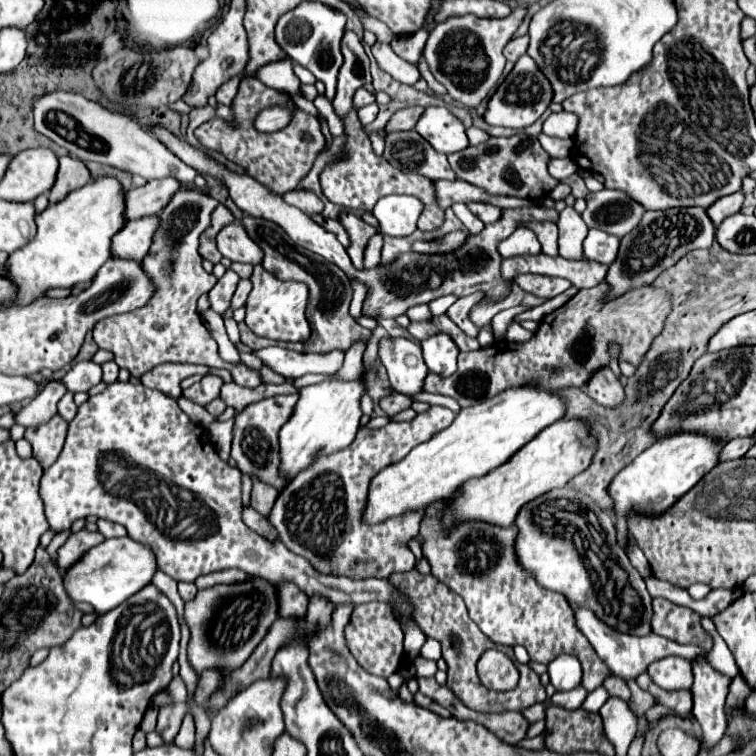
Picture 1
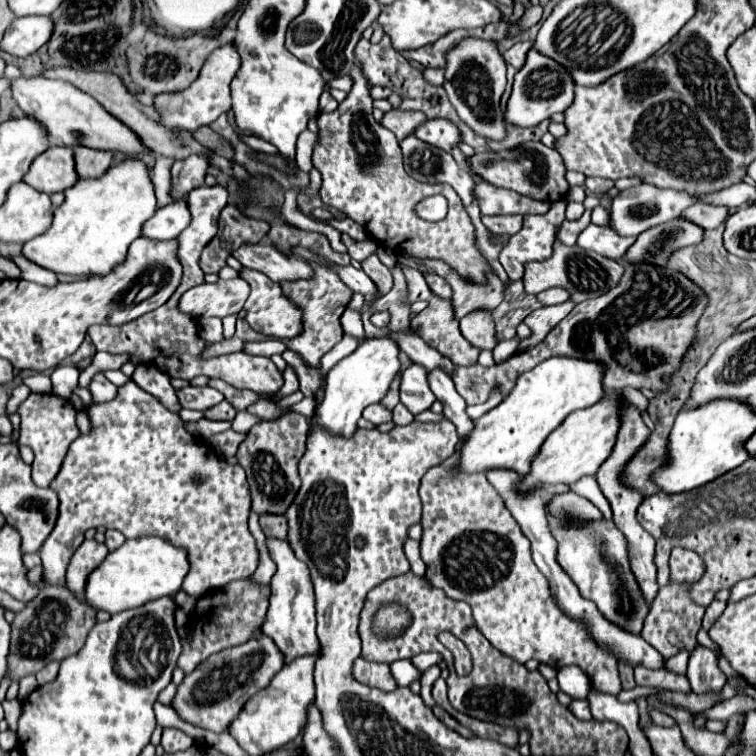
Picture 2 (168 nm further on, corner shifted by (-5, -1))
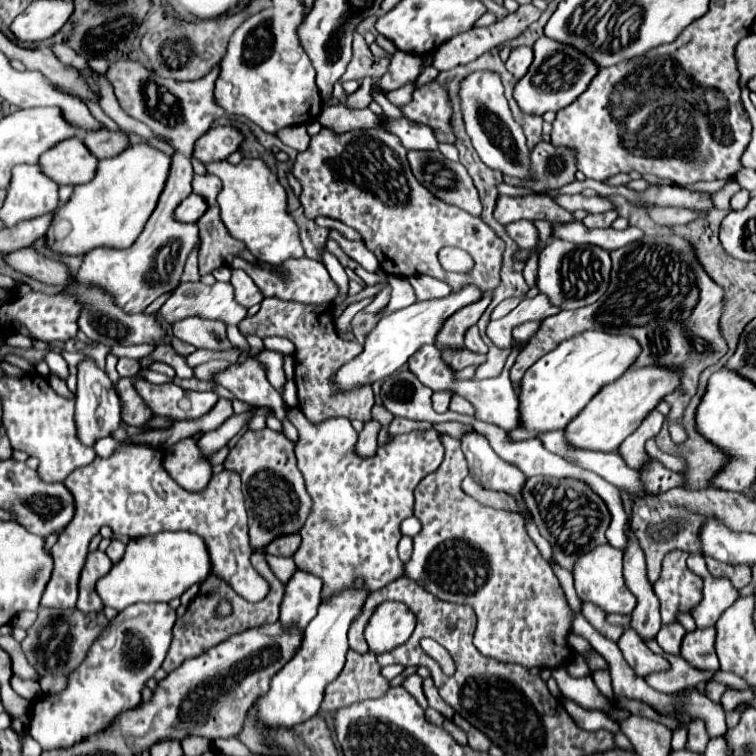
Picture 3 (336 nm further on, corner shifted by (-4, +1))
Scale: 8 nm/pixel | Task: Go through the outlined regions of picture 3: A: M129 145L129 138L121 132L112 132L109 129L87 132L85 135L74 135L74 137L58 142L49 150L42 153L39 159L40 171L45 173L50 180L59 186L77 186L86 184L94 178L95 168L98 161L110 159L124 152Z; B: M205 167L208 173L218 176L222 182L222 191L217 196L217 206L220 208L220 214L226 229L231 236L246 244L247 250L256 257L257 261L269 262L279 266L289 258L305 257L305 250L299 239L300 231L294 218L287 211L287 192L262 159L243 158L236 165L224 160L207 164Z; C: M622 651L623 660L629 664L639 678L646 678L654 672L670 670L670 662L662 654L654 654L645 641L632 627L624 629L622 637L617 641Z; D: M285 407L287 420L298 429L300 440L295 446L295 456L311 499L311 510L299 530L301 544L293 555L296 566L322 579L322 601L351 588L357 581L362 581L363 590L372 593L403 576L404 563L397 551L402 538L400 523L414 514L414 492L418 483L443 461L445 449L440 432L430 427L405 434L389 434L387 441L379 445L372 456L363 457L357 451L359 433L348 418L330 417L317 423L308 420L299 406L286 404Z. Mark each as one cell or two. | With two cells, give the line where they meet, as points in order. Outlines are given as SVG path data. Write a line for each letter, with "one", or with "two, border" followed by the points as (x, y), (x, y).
A: two, border (81, 136), (81, 141), (85, 147), (99, 160)
B: one
C: one
D: one

